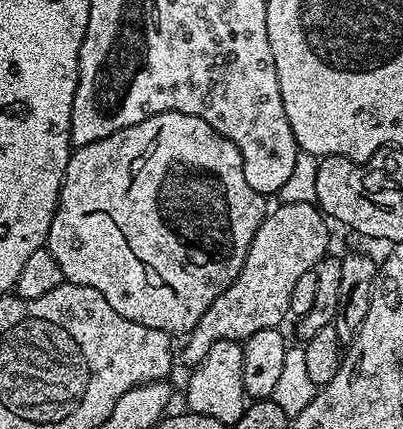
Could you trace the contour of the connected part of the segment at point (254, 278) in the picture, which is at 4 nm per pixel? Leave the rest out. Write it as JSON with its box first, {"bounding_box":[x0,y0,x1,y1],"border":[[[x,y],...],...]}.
{"bounding_box":[183,203,327,365],"border":[[[279,203],[268,210],[266,217],[261,221],[257,233],[253,237],[253,245],[249,245],[249,253],[245,257],[245,265],[241,273],[205,309],[201,321],[186,336],[187,344],[183,347],[183,359],[188,365],[194,365],[201,362],[205,353],[217,345],[217,341],[233,339],[236,341],[246,341],[257,329],[269,329],[270,327],[279,327],[283,318],[288,318],[291,309],[291,298],[293,297],[293,285],[297,285],[297,277],[316,270],[325,256],[327,251],[327,223],[322,211],[319,210],[315,203]]]}

